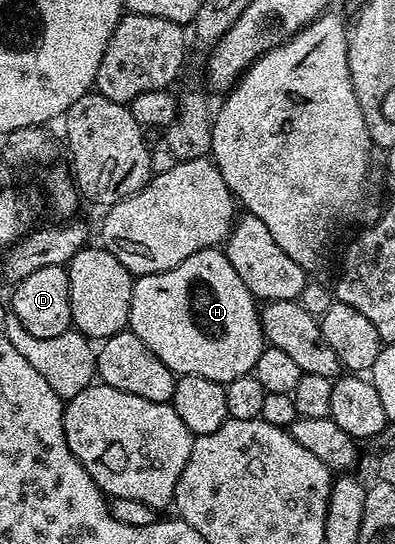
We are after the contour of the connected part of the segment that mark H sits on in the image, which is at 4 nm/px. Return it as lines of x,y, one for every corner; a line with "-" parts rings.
207,247
198,253
190,253
186,261
174,265
174,269
159,271
157,275
142,275
133,282
128,327
177,377
193,375
206,377
215,383
228,383
243,375
253,374
256,362
266,346
264,331
260,328
258,303
242,285
242,277
234,273
228,256
223,250

